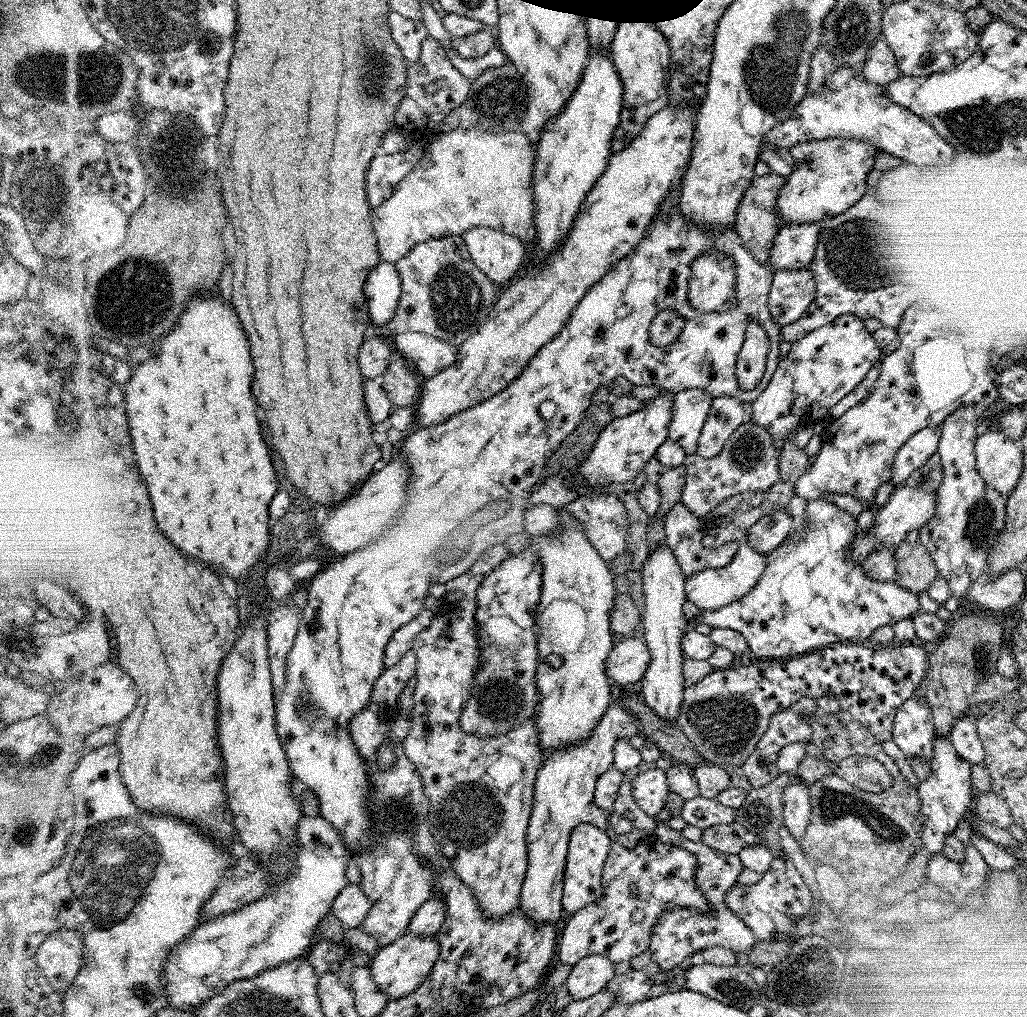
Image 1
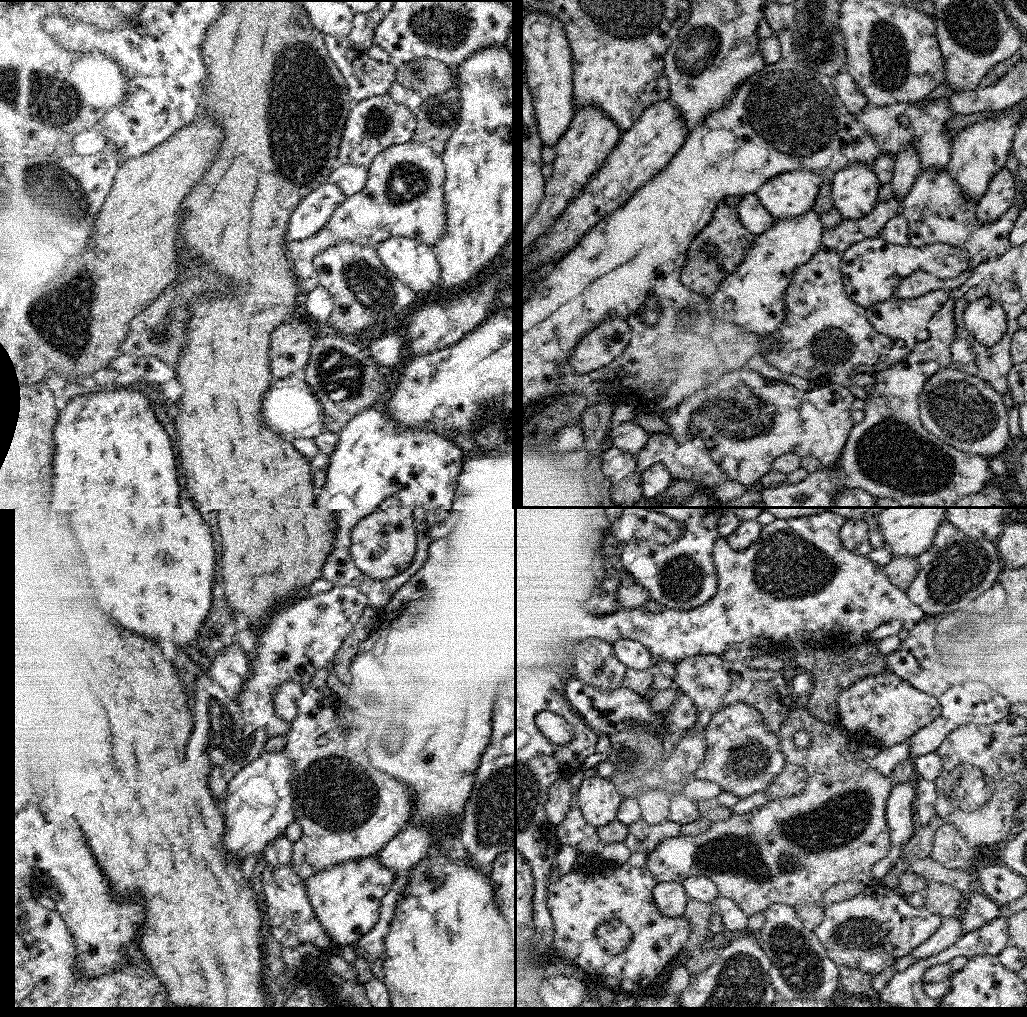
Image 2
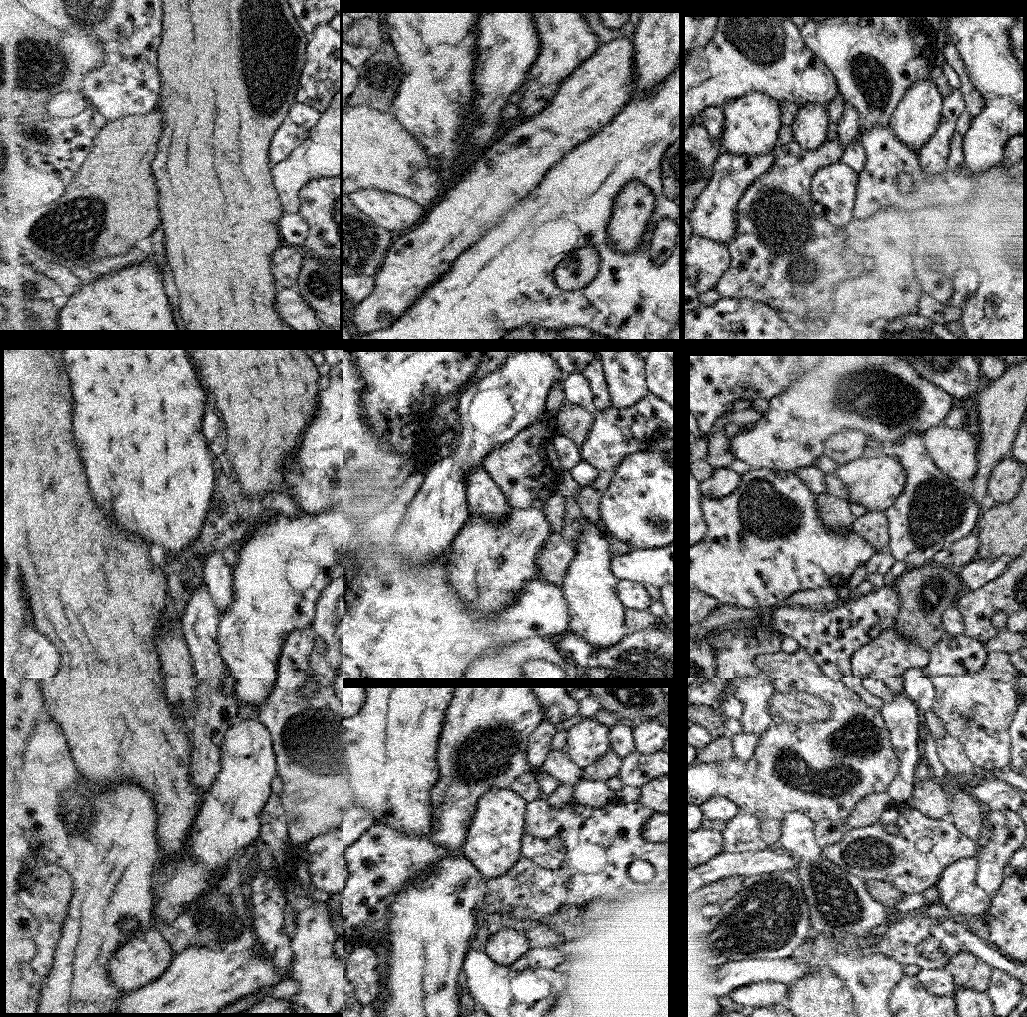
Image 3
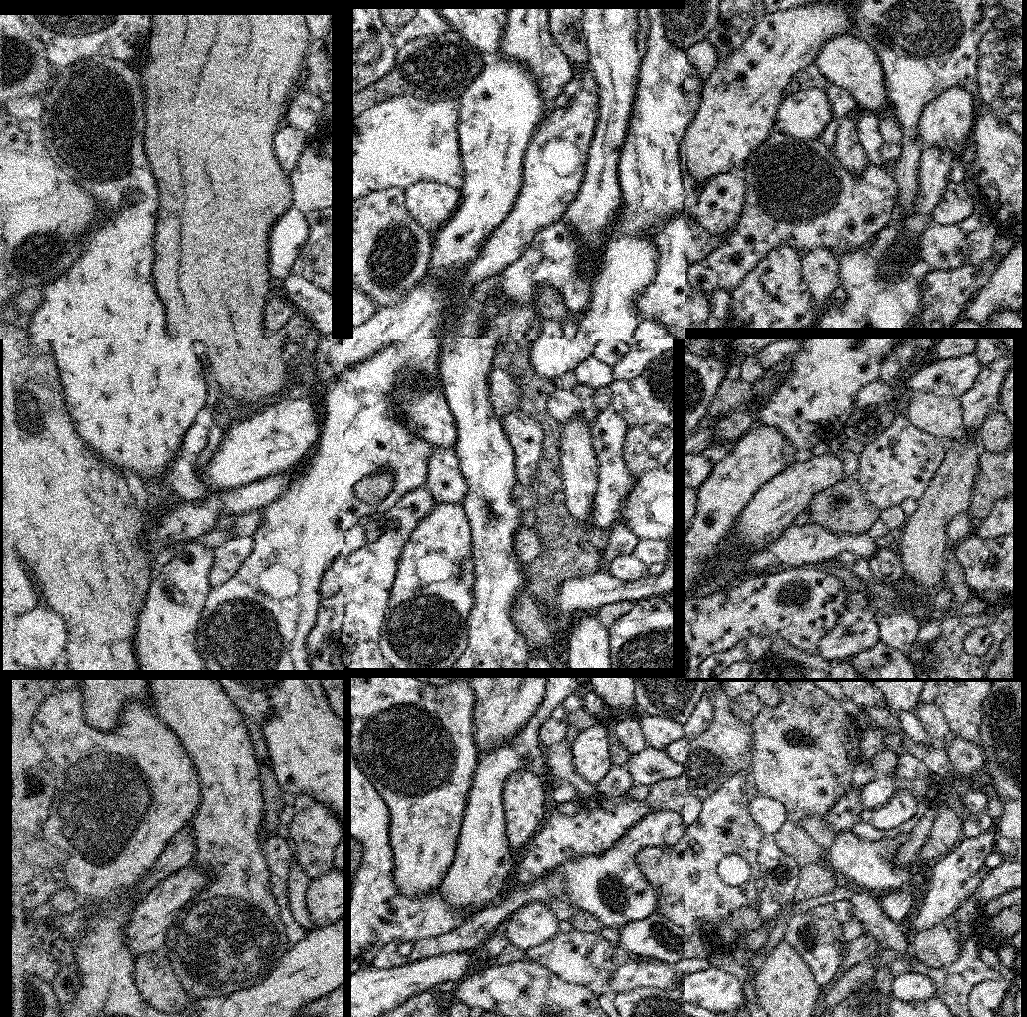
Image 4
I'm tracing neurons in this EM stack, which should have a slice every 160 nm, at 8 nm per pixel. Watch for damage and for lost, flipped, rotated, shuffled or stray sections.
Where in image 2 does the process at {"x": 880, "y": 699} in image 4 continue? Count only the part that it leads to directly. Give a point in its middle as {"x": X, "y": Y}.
{"x": 879, "y": 710}

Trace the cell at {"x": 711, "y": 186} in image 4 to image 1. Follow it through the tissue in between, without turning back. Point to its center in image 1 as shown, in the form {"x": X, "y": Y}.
{"x": 794, "y": 292}

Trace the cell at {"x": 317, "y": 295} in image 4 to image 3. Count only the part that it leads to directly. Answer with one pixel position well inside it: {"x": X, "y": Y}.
{"x": 354, "y": 287}

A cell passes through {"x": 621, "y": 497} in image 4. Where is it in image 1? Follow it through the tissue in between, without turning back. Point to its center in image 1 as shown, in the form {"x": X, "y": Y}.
{"x": 684, "y": 531}

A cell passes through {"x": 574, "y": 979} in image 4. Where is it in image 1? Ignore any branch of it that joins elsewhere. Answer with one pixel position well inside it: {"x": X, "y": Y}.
{"x": 633, "y": 987}

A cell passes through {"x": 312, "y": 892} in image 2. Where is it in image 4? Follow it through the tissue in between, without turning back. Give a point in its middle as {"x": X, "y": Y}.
{"x": 331, "y": 897}

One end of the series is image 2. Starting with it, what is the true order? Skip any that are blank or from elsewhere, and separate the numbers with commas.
2, 3, 1, 4

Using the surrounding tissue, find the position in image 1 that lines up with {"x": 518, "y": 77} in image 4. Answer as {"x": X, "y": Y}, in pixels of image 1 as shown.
{"x": 585, "y": 120}

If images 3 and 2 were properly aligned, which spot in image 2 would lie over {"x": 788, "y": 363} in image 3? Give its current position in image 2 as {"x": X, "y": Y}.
{"x": 826, "y": 425}

